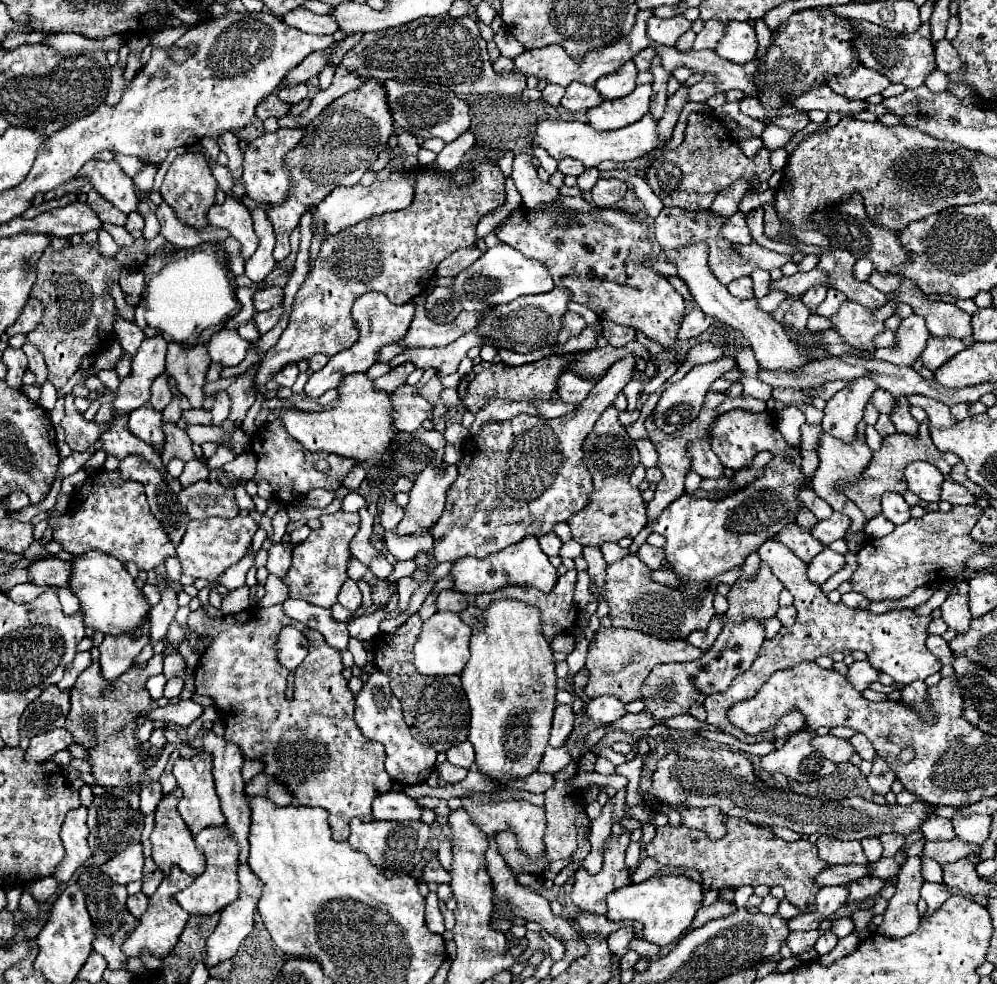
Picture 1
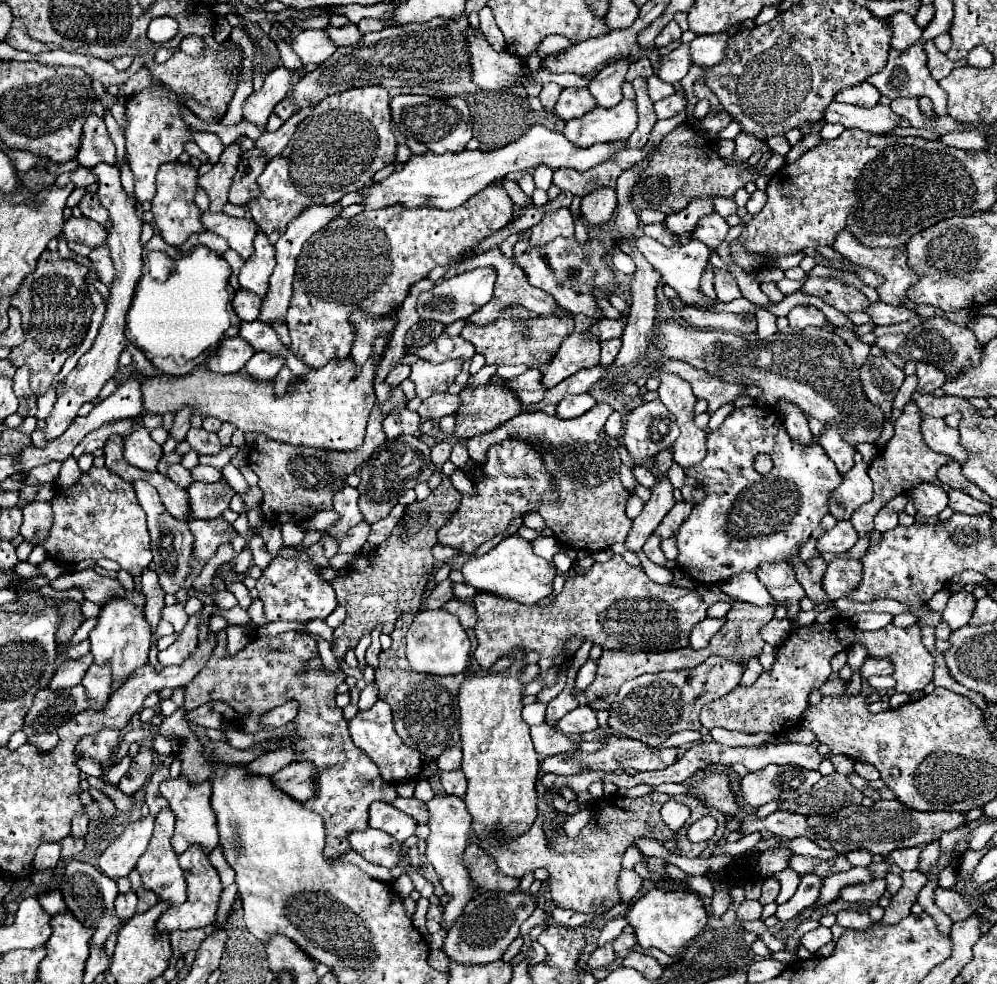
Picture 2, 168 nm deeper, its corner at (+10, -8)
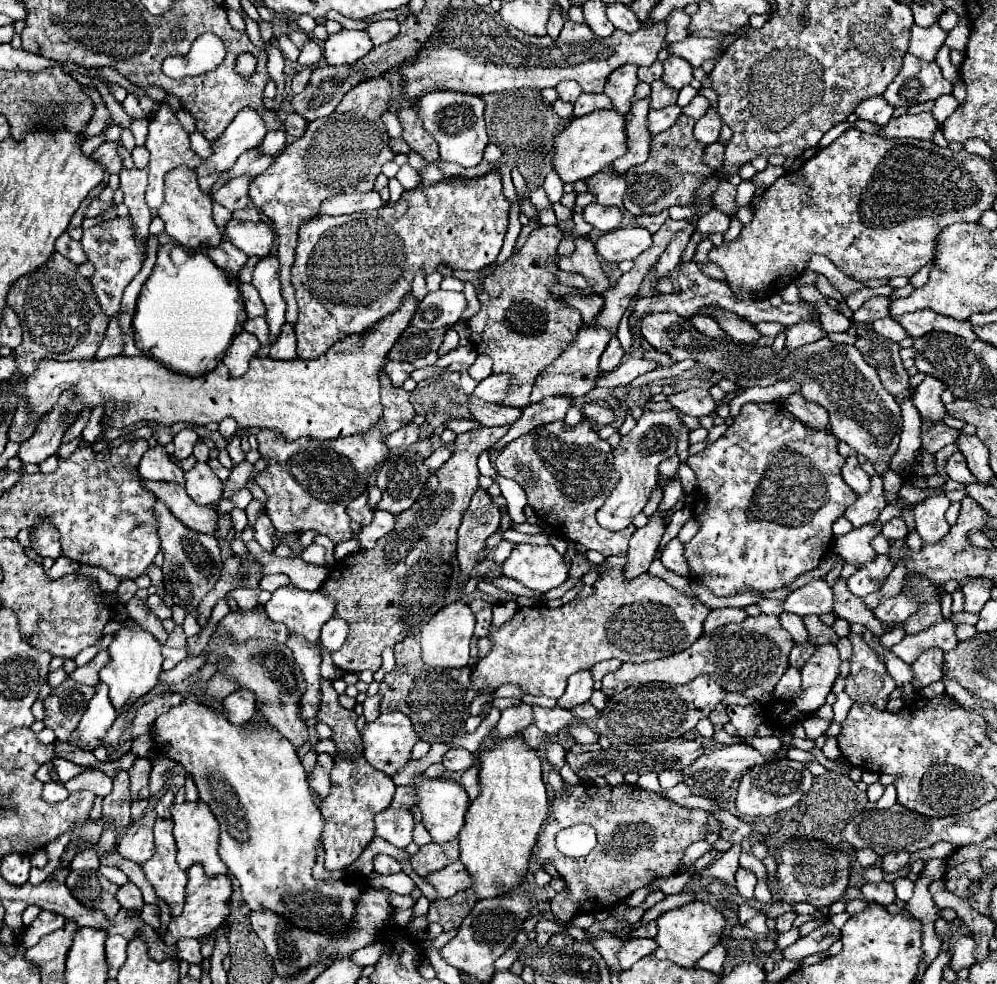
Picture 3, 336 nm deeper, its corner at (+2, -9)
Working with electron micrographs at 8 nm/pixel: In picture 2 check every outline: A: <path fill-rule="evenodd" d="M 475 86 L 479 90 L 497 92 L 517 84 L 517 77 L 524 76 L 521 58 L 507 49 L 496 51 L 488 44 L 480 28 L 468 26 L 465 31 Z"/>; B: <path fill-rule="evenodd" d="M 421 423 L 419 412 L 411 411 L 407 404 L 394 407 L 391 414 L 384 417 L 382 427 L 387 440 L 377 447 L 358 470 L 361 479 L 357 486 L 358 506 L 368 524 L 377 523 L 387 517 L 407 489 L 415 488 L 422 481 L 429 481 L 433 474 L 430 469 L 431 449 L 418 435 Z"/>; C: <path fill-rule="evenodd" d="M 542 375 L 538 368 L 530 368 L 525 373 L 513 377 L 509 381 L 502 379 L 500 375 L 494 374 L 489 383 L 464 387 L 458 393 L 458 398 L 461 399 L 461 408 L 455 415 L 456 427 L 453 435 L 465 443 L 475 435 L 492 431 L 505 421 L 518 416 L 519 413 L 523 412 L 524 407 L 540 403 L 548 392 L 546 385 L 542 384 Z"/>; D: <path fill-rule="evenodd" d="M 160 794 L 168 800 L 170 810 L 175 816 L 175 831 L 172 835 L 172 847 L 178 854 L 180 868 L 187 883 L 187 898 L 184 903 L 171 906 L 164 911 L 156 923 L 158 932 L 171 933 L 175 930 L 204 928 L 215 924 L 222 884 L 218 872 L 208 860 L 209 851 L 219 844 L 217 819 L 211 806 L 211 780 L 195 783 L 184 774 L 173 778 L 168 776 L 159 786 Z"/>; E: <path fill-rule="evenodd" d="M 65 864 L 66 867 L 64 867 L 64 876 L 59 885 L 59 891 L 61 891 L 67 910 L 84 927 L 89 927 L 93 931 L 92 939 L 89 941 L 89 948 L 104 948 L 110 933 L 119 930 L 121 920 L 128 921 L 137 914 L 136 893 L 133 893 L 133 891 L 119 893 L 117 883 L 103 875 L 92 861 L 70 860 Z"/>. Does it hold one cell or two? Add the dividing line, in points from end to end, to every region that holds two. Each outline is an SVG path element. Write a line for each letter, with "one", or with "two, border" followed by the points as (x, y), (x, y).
A: one
B: two, border (417, 435), (400, 434), (397, 437), (387, 439)
C: two, border (508, 381), (509, 387), (524, 406)
D: two, border (207, 854), (198, 845), (191, 845), (178, 855)
E: two, border (119, 893), (114, 900), (114, 911), (121, 919)

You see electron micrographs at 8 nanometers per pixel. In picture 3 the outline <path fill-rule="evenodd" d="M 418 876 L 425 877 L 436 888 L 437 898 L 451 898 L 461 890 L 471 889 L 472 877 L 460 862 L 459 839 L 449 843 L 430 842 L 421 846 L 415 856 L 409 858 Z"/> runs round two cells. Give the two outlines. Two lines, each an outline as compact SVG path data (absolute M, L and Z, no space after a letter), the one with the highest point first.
M456 837L449 843L434 843L433 841L421 846L419 852L409 858L409 861L418 876L426 877L431 872L440 871L449 864L457 862L458 859L460 859L460 847L459 839Z
M460 859L440 871L431 872L430 875L425 877L425 880L436 888L438 899L451 898L457 892L472 887L472 877L468 874Z

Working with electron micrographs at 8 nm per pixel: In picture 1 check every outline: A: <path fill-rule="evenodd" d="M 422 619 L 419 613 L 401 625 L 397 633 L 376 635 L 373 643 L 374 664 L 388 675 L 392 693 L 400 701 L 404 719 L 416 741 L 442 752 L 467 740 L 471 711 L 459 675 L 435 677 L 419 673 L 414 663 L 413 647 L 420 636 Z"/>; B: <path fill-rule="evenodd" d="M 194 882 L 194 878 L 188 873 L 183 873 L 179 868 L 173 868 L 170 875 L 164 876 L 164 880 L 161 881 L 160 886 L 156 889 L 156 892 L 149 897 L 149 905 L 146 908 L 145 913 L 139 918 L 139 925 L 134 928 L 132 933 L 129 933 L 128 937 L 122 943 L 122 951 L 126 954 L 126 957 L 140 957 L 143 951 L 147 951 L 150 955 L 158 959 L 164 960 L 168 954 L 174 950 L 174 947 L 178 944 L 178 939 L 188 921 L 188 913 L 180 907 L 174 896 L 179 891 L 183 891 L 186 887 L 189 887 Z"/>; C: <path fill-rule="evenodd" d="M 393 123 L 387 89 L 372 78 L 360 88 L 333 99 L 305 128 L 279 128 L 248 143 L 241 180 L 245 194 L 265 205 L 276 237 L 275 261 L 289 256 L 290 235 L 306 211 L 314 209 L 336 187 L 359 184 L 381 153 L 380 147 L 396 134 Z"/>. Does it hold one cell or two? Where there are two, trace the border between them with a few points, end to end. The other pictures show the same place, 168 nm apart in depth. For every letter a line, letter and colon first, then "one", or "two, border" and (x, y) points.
A: one
B: one
C: two, border (303, 128), (302, 137), (282, 158), (288, 173), (285, 199), (279, 204), (265, 206)

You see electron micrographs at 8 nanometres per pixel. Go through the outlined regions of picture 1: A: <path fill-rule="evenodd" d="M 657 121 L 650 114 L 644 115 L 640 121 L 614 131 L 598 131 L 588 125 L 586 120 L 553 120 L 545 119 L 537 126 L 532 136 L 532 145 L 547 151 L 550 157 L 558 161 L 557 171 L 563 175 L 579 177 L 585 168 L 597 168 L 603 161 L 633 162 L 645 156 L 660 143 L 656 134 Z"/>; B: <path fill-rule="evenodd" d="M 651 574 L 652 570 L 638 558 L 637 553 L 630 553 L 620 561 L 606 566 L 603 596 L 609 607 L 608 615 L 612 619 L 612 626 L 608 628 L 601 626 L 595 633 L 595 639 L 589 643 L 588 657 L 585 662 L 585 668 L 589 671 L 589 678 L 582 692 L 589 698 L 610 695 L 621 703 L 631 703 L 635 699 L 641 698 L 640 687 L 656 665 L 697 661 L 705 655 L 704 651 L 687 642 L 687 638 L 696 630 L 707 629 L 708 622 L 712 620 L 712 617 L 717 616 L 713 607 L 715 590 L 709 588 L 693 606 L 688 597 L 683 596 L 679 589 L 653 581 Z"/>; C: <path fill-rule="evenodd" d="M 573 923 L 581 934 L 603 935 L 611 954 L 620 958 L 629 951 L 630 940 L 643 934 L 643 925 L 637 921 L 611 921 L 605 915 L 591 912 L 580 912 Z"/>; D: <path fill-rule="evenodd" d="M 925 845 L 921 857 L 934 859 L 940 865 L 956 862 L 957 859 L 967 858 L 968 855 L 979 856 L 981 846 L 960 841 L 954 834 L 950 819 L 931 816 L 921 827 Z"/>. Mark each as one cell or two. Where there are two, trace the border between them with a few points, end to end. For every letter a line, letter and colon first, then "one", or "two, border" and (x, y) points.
A: two, border (558, 161), (564, 157), (576, 158), (584, 168)
B: two, border (612, 626), (640, 630), (660, 638), (686, 640)
C: two, border (636, 934), (631, 926), (623, 926), (612, 932), (607, 938)
D: two, border (955, 837), (948, 840), (928, 840), (925, 842)

